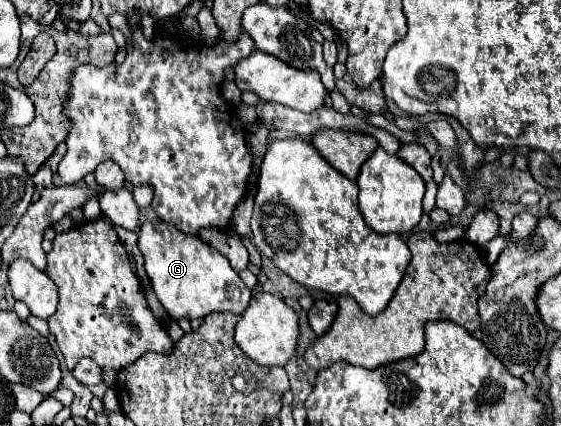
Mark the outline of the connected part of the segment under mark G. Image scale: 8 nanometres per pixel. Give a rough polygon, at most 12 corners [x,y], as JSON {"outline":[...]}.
{"outline":[[143,223],[153,291],[179,321],[243,313],[229,261],[169,223]]}

